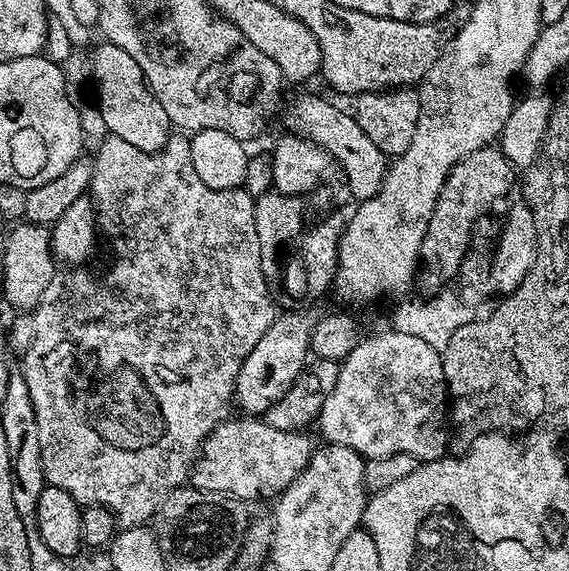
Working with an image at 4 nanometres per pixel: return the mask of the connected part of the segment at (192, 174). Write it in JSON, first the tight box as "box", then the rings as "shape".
{"box":[22,133,278,528],"shape":[[[184,133],[169,134],[166,145],[160,151],[143,151],[137,149],[135,145],[130,145],[127,141],[122,141],[122,137],[114,137],[106,134],[104,138],[99,140],[96,155],[92,159],[92,186],[90,188],[90,198],[92,205],[96,209],[96,225],[101,236],[104,235],[112,242],[112,264],[104,271],[104,276],[95,275],[89,268],[84,265],[76,265],[71,269],[57,270],[55,277],[50,281],[50,285],[46,285],[46,293],[42,293],[42,301],[38,301],[35,309],[34,321],[34,341],[30,345],[30,349],[22,357],[22,370],[26,377],[26,385],[30,388],[30,401],[34,401],[34,417],[38,417],[38,441],[42,441],[42,469],[47,486],[57,487],[66,493],[70,493],[70,497],[74,497],[74,501],[84,507],[104,507],[107,511],[111,511],[116,516],[116,522],[121,528],[139,527],[147,524],[149,520],[155,516],[156,510],[162,505],[162,501],[166,501],[166,497],[171,491],[185,486],[189,482],[190,476],[194,470],[194,464],[199,456],[200,449],[204,445],[205,439],[211,435],[214,428],[225,419],[229,418],[231,408],[234,403],[234,392],[236,389],[236,378],[238,377],[238,369],[242,369],[242,361],[246,361],[246,357],[250,357],[250,349],[254,349],[254,345],[258,345],[258,341],[262,341],[262,337],[270,329],[270,325],[276,320],[278,308],[272,304],[273,288],[266,285],[266,277],[262,277],[262,253],[258,249],[258,229],[254,229],[254,213],[256,212],[256,201],[253,192],[244,191],[243,186],[234,189],[210,189],[210,185],[206,185],[206,181],[202,181],[202,177],[198,177],[198,172],[194,170],[194,160],[190,157],[191,138]]]}

